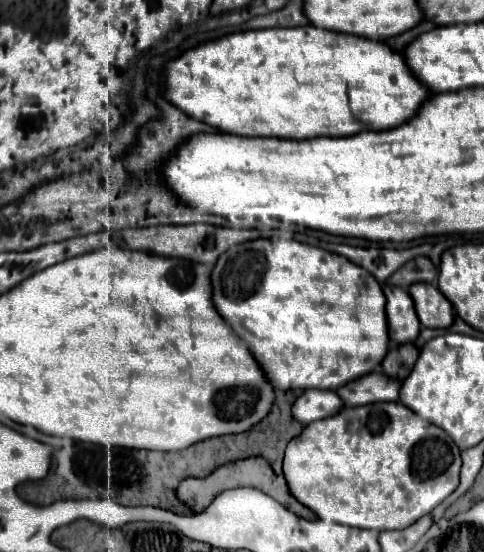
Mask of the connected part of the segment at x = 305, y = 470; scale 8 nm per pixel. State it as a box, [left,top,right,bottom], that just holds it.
[284,403,460,535]

